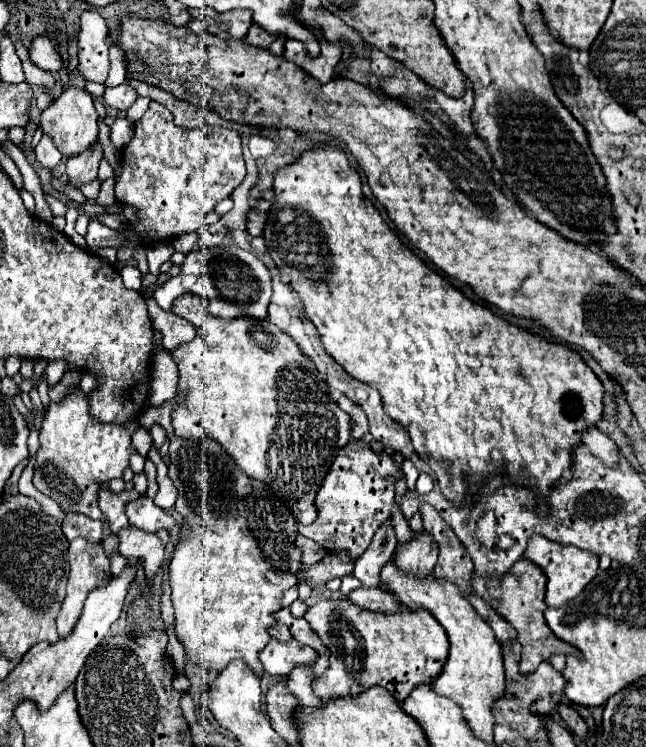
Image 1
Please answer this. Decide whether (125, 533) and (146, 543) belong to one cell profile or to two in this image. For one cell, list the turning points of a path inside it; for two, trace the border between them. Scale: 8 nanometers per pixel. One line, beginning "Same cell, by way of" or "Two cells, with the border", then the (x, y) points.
Same cell, by way of (127, 541)

